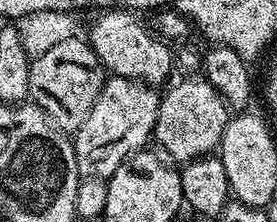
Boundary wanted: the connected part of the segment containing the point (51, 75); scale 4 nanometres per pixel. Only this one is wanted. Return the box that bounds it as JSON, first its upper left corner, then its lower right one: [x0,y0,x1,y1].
[29,38,105,133]

